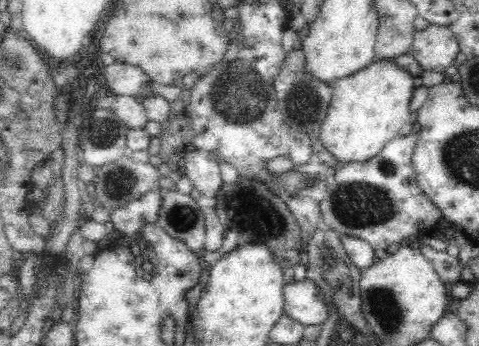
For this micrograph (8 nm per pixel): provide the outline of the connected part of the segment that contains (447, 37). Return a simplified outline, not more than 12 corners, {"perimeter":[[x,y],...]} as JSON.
{"perimeter":[[447,26],[416,32],[407,54],[438,77],[459,52]]}

